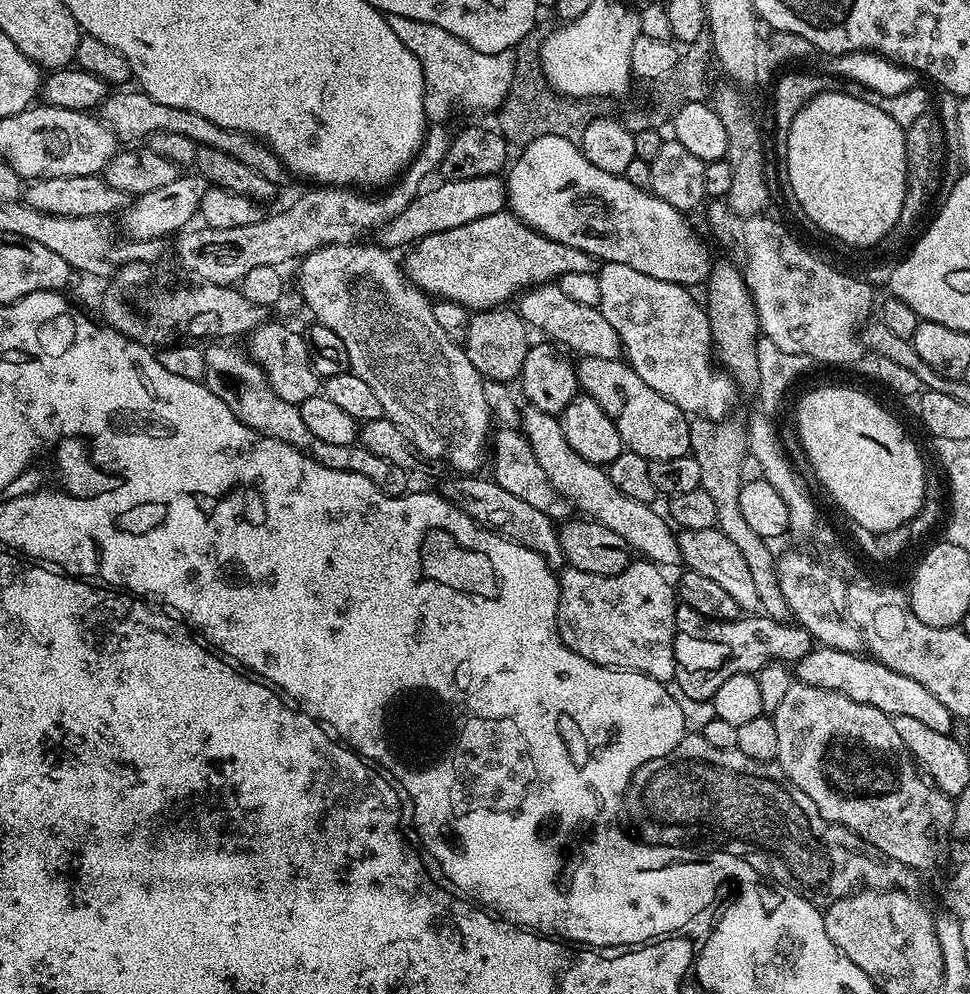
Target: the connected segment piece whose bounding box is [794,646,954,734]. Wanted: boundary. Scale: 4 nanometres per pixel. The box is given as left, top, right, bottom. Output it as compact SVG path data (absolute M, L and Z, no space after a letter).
M816 646L795 661L794 676L801 684L846 694L846 698L862 702L862 706L874 706L874 710L882 710L887 716L918 718L918 722L930 726L930 730L938 730L938 734L949 734L953 731L952 712L946 710L946 706L942 706L942 702L938 702L938 698L934 698L934 694L930 694L926 686L914 682L914 678L906 678L906 674L898 674L898 670L890 670L871 655Z

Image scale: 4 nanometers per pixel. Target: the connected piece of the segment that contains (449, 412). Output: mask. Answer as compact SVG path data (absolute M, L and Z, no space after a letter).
M357 242L355 244L331 244L330 246L322 246L318 250L309 252L307 256L299 261L300 264L300 292L304 295L304 300L308 303L308 308L312 311L312 320L317 324L326 326L326 330L334 330L334 334L338 334L338 338L342 338L342 343L346 346L346 358L348 359L348 367L358 378L362 378L362 382L366 382L366 386L370 386L370 390L374 390L374 395L378 398L378 402L382 402L382 410L385 417L393 420L396 425L412 439L412 445L420 451L421 457L432 460L445 460L450 467L456 468L460 474L476 474L481 471L480 468L486 464L486 449L490 444L490 431L488 432L488 420L490 421L490 410L486 406L486 394L484 393L485 379L480 375L478 370L474 370L474 366L470 362L470 358L465 354L463 347L457 341L446 338L442 326L438 326L438 322L434 322L434 314L432 313L432 304L429 297L421 292L415 284L411 283L402 271L398 260L395 260L391 251L385 250L379 246L364 246L364 243Z

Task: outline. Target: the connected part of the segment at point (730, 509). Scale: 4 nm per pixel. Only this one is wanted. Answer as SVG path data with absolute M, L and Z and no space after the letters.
M707 418L693 419L688 426L690 434L690 455L698 462L698 470L702 474L700 487L710 494L714 501L714 507L718 510L716 515L716 527L734 546L738 546L738 554L746 558L746 566L754 578L754 594L758 594L758 605L763 615L771 620L781 622L789 619L788 603L782 594L782 586L778 582L776 573L777 553L772 553L773 545L763 540L755 530L747 525L742 518L742 509L739 505L740 487L744 484L746 476L744 472L744 459L749 459L748 433L732 421L732 418L722 420L710 420Z

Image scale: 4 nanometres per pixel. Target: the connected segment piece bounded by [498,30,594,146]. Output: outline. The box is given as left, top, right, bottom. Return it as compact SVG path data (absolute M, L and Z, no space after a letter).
M533 30L514 49L514 82L510 82L510 90L498 110L498 132L512 146L523 146L543 136L566 138L579 145L582 134L586 134L586 126L590 126L594 119L593 105L589 101L561 98L548 85L548 79L544 77L544 65L540 63L540 48L544 45L544 37L543 31Z

